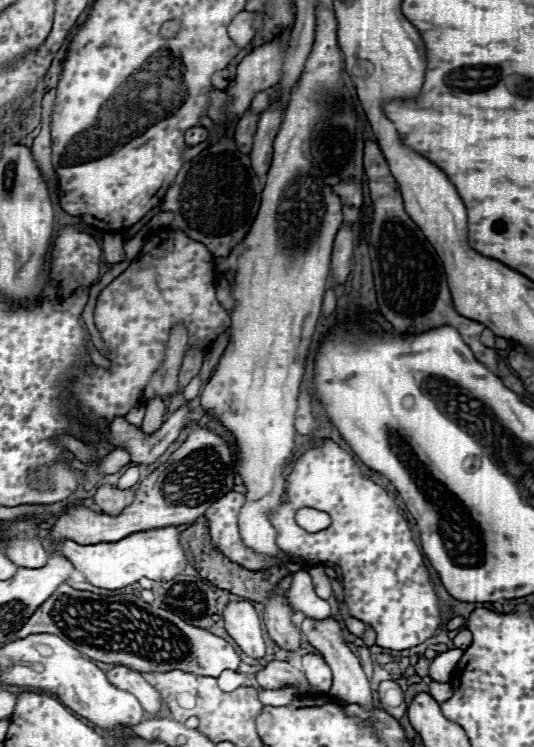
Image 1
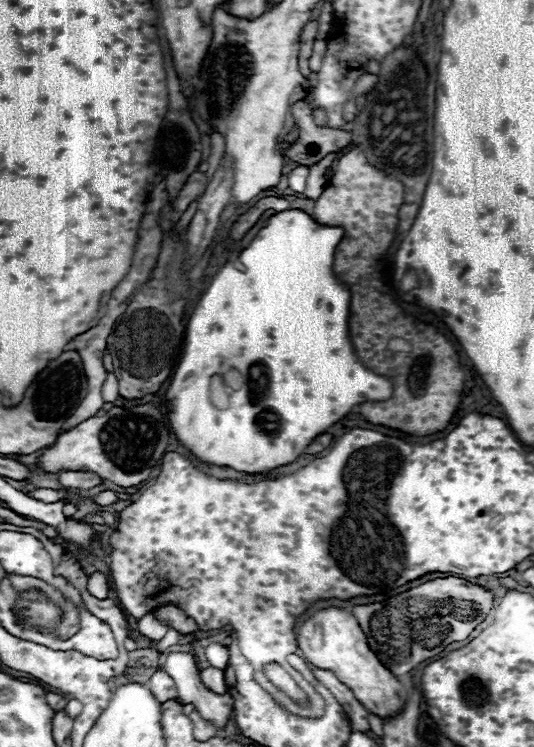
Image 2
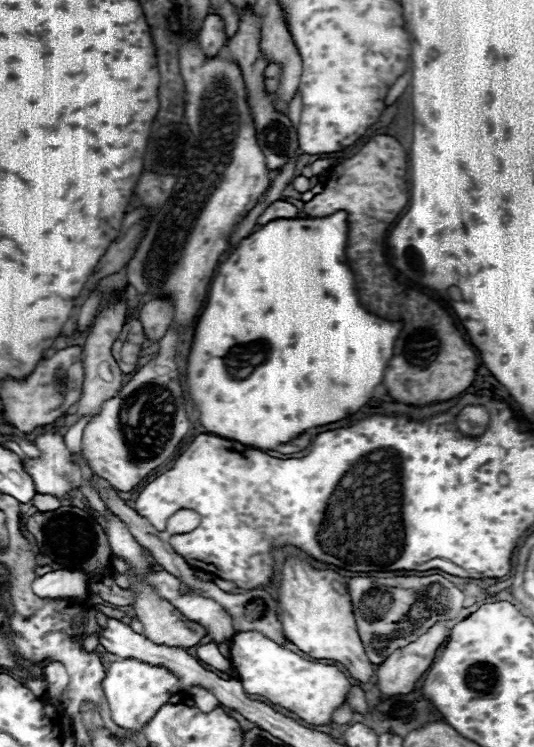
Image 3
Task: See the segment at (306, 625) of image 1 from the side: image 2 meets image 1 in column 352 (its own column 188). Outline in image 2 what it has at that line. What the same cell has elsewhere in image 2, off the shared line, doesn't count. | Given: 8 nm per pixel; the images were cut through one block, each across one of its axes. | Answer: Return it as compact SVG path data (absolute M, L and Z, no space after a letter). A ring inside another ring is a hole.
M172 652L166 656L164 672L174 680L178 698L184 704L192 704L200 716L222 730L234 710L234 698L230 694L212 694L200 680L200 670L192 654Z

